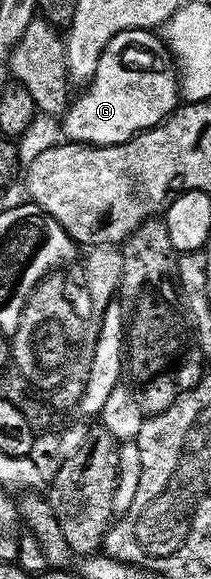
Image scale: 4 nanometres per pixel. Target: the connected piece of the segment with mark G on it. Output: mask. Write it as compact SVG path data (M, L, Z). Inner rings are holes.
M150 28L121 30L105 46L97 62L97 70L91 83L82 89L79 97L70 101L61 117L63 132L68 141L77 144L93 144L96 148L113 146L131 140L138 132L145 132L155 124L160 124L176 111L180 103L180 87L176 73L142 72L139 68L126 68L122 52L136 44L148 48L153 55L164 55L162 39Z

